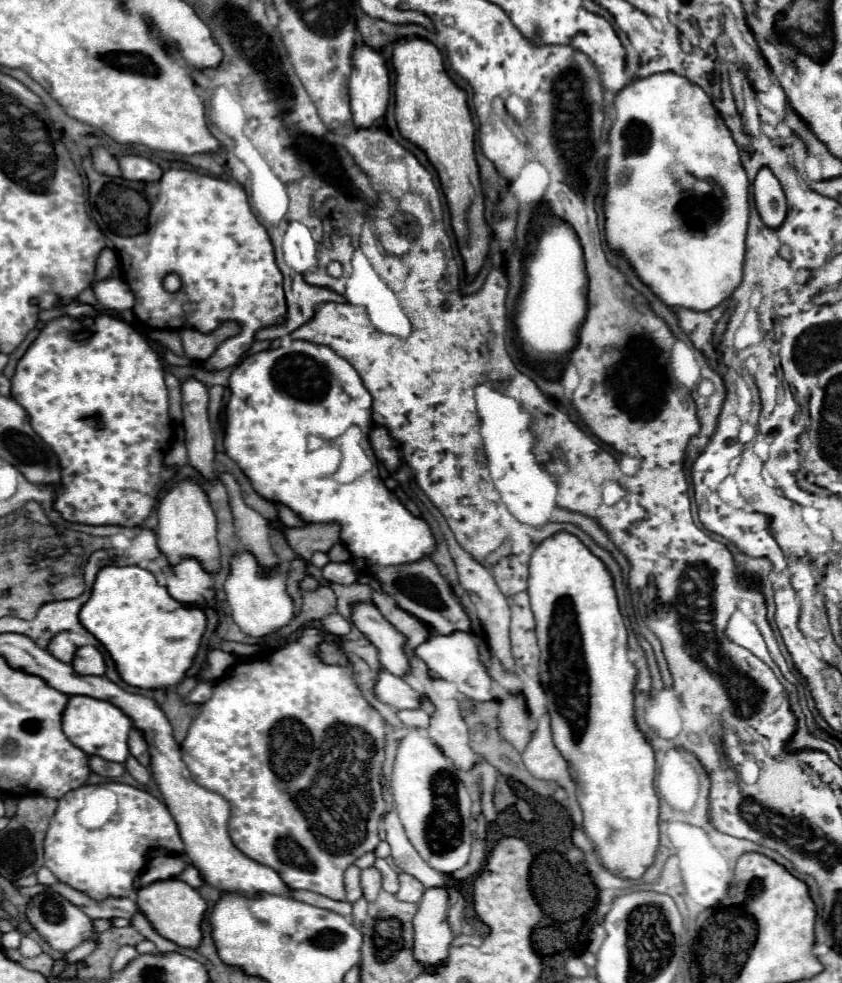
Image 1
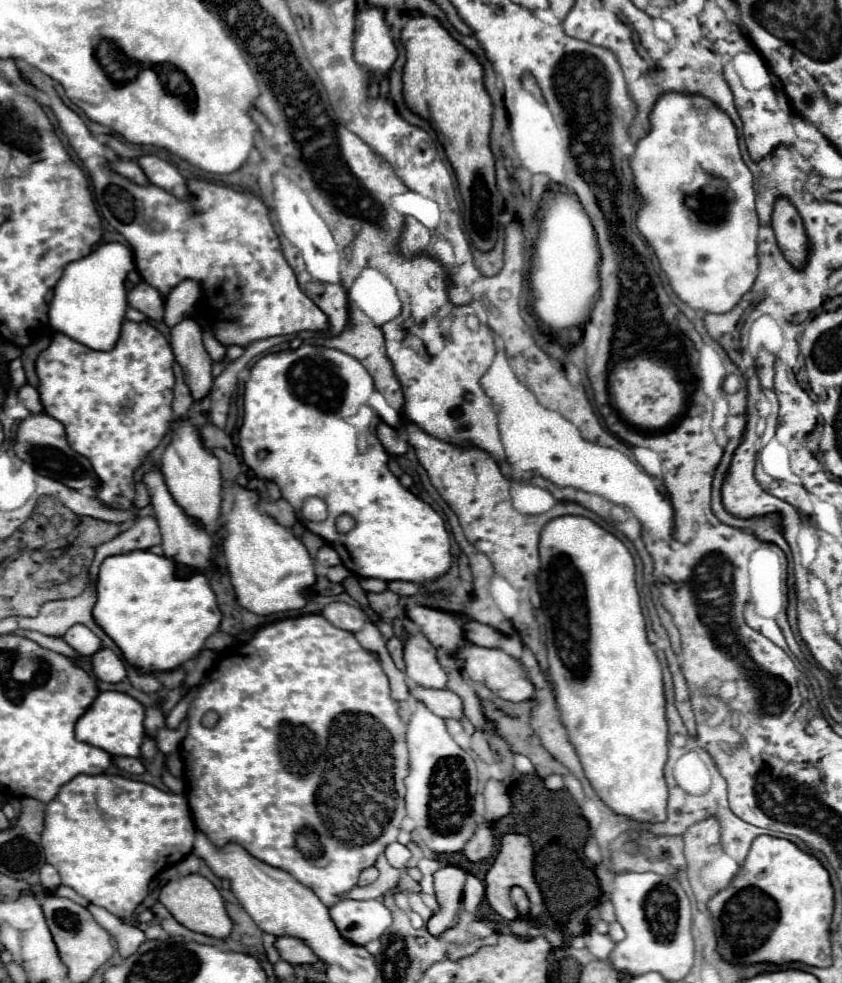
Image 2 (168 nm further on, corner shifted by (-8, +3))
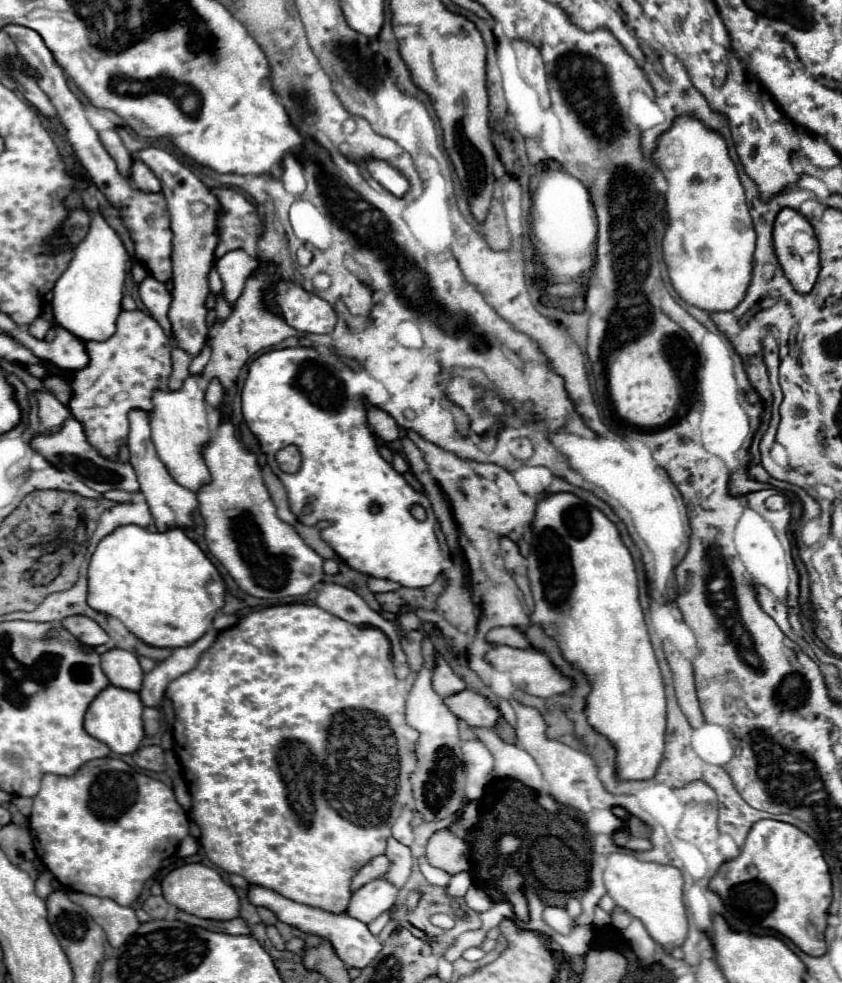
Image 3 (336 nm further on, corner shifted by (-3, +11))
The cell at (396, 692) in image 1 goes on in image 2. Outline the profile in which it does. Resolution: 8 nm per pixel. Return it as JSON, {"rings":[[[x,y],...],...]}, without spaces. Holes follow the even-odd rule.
{"rings":[[[411,687],[409,689],[411,697],[425,703],[429,711],[433,711],[439,717],[451,717],[451,719],[461,719],[463,717],[463,707],[461,699],[447,691],[447,689],[427,689],[427,687]]]}

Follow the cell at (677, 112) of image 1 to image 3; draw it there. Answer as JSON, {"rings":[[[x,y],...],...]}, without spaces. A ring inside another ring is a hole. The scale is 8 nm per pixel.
{"rings":[[[682,117],[682,121],[674,125],[674,129],[666,131],[660,137],[660,145],[654,151],[654,161],[660,165],[660,171],[668,181],[666,215],[670,223],[664,235],[662,253],[676,293],[688,305],[694,305],[708,313],[732,311],[744,299],[752,279],[752,255],[754,255],[756,233],[744,199],[744,187],[738,179],[736,165],[728,155],[726,141],[722,139],[722,135],[706,129],[702,121],[694,121],[692,117]]]}

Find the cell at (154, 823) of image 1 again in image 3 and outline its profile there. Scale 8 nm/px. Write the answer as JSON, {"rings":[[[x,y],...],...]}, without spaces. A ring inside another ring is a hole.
{"rings":[[[102,757],[84,763],[72,777],[42,777],[42,787],[32,799],[30,833],[38,859],[64,887],[88,895],[110,897],[120,905],[132,905],[162,859],[172,855],[178,843],[188,835],[188,815],[178,805],[168,785],[134,771],[122,759]]]}

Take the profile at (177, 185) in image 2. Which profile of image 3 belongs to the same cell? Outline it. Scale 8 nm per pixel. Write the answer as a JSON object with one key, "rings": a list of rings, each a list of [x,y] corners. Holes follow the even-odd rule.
{"rings":[[[148,147],[138,151],[138,159],[144,161],[154,175],[162,181],[162,193],[168,201],[168,213],[172,221],[172,263],[174,263],[174,289],[172,289],[172,305],[170,305],[170,321],[176,345],[190,355],[198,355],[208,337],[206,323],[206,297],[208,289],[208,273],[214,265],[214,251],[218,245],[218,213],[220,203],[210,193],[210,189],[174,155],[164,149]]]}

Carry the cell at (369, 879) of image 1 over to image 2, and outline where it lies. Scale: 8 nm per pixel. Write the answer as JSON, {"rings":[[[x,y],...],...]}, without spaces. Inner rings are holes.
{"rings":[[[391,843],[391,845],[385,849],[385,857],[387,857],[387,861],[389,861],[391,867],[403,869],[405,863],[407,863],[407,859],[411,857],[411,853],[409,853],[409,849],[407,849],[405,845],[401,845],[401,843]]]}

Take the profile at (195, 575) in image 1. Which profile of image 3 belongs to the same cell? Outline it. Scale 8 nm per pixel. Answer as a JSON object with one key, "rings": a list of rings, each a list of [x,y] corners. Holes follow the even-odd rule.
{"rings":[[[132,409],[128,413],[128,421],[130,421],[130,433],[128,433],[128,449],[130,449],[130,463],[134,465],[134,471],[138,473],[138,481],[142,485],[142,493],[150,505],[150,511],[156,519],[156,527],[162,529],[172,529],[172,527],[188,527],[192,525],[192,511],[196,509],[198,501],[196,495],[178,485],[168,469],[164,467],[164,463],[158,459],[152,439],[150,439],[150,413],[144,409]]]}

